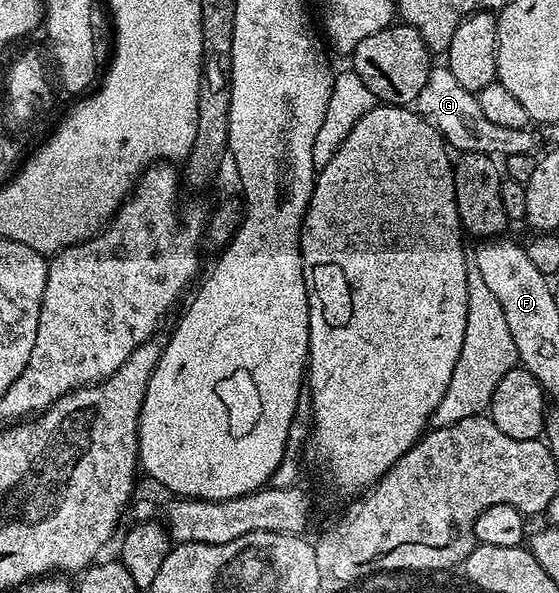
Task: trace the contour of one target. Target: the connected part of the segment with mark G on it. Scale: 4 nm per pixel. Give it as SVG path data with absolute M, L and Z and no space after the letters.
M436 65L430 78L422 87L422 93L414 103L414 108L421 117L427 119L440 134L451 150L458 153L478 153L491 157L507 157L510 154L526 154L535 150L536 141L532 131L522 128L500 127L493 123L482 112L475 93L459 83L446 65Z

